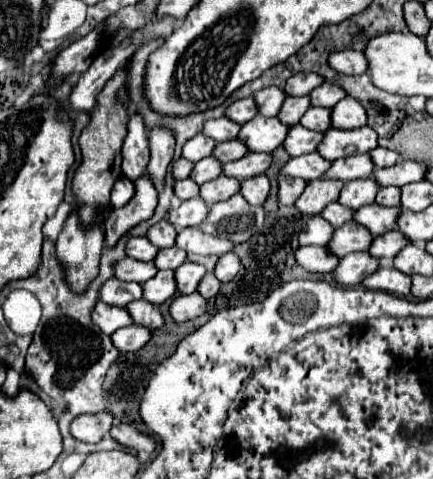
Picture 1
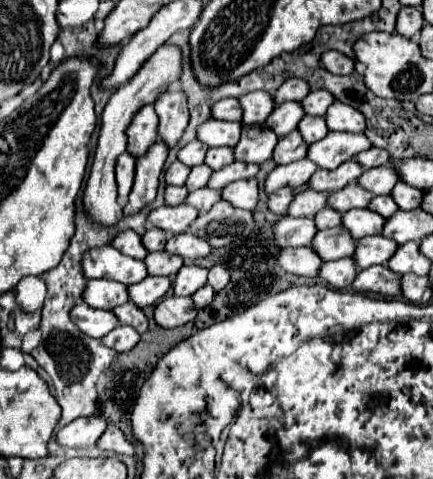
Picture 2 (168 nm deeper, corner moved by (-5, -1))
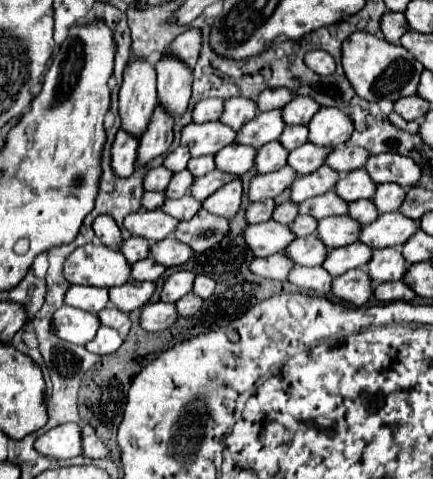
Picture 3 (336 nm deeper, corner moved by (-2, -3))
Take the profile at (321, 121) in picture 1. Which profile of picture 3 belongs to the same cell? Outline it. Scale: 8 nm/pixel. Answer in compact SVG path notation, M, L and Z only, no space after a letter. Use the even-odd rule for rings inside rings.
M288 125L288 127L284 127L284 133L280 135L278 141L280 141L280 145L284 145L284 149L292 151L292 149L296 149L308 141L308 127Z

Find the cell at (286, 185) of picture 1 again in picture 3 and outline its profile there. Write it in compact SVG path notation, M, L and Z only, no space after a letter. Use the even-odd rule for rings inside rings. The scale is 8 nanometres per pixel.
M272 199L250 203L250 207L246 209L246 221L252 223L252 225L268 221L270 215L272 215L272 211L274 211L274 201Z

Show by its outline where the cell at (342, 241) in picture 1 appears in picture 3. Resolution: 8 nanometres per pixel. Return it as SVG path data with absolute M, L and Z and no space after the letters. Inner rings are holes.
M314 235L296 237L292 241L292 245L288 245L288 249L284 249L284 255L290 257L290 261L294 261L296 265L306 265L306 267L322 265L326 253L328 253L328 249Z

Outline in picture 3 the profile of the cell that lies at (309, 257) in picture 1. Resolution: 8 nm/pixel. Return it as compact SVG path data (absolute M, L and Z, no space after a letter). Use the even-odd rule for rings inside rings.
M274 253L272 257L266 259L254 259L250 263L252 273L264 279L274 279L274 281L284 281L292 269L292 261L284 253Z

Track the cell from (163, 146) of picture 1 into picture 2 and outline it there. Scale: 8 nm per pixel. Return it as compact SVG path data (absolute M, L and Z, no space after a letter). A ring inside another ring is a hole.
M167 91L157 99L155 111L159 117L159 137L171 149L179 143L179 139L189 123L187 99L179 91Z

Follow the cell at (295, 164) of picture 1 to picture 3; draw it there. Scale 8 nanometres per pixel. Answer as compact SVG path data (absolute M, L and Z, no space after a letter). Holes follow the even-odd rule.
M288 165L284 169L272 171L272 173L254 175L250 181L250 187L248 187L248 199L250 199L250 203L272 199L272 197L280 195L284 189L288 189L294 179L296 179L296 173L292 169L288 169Z

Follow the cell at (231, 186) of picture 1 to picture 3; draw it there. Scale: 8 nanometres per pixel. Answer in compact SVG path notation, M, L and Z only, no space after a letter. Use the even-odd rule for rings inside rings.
M184 195L180 199L168 199L162 205L162 211L172 215L178 221L184 221L184 219L192 219L200 207L202 207L200 201L196 201L192 195Z

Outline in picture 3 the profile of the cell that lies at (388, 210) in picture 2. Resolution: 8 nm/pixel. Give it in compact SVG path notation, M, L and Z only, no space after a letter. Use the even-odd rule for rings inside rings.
M360 199L348 203L348 217L358 221L360 225L370 225L378 217L378 211L370 199Z

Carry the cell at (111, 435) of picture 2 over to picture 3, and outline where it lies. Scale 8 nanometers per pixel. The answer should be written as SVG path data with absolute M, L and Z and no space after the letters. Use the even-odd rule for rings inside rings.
M90 425L82 427L82 455L90 457L90 459L108 457L106 445L96 437L96 433L94 433L94 429Z

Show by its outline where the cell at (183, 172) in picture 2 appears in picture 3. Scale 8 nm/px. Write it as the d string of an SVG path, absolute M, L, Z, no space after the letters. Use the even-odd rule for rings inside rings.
M160 165L156 169L148 169L142 185L144 185L144 191L164 191L170 179L172 179L172 173Z

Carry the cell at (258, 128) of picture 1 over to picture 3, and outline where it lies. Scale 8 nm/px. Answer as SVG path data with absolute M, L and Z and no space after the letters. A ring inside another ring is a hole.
M232 143L232 145L220 149L214 155L214 165L222 173L232 173L232 175L238 175L240 177L242 173L246 173L248 169L252 169L254 155L256 155L256 149L254 147Z

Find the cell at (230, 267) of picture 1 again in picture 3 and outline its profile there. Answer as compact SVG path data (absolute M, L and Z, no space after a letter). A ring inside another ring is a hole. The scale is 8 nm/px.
M196 275L196 281L194 281L194 287L192 287L192 293L196 293L200 299L208 299L214 291L214 281L206 275Z

